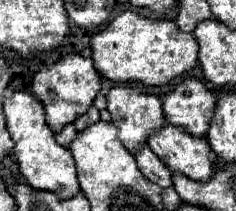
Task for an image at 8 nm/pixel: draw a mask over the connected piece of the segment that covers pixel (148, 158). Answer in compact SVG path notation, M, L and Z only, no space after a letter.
M144 147L136 155L136 163L138 163L138 169L144 173L146 179L150 179L152 183L158 183L160 187L172 187L170 169L148 147Z

